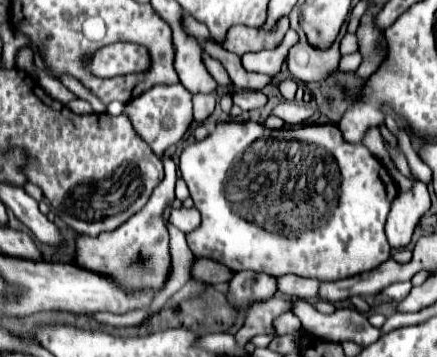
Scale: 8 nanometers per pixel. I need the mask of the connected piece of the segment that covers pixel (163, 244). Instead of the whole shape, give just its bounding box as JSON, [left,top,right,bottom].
[75,155,175,289]

